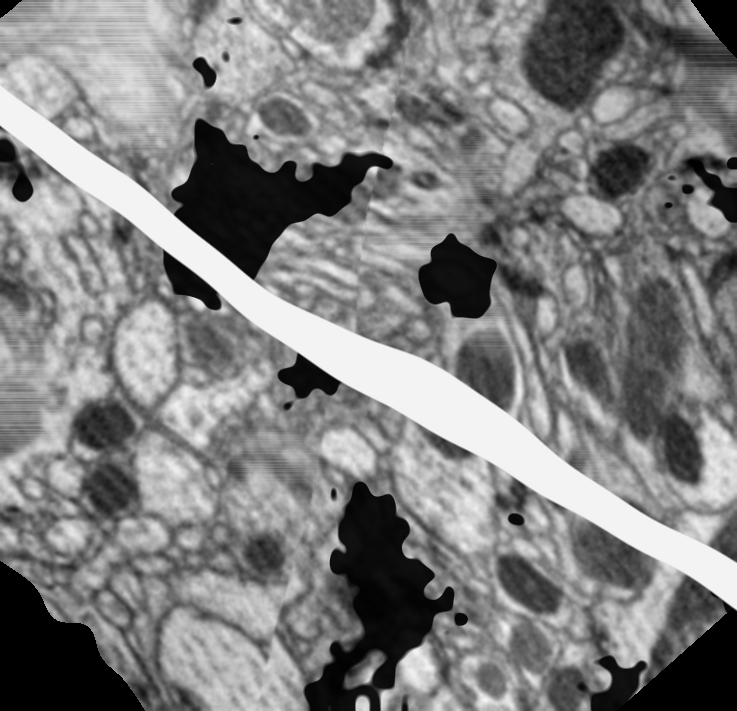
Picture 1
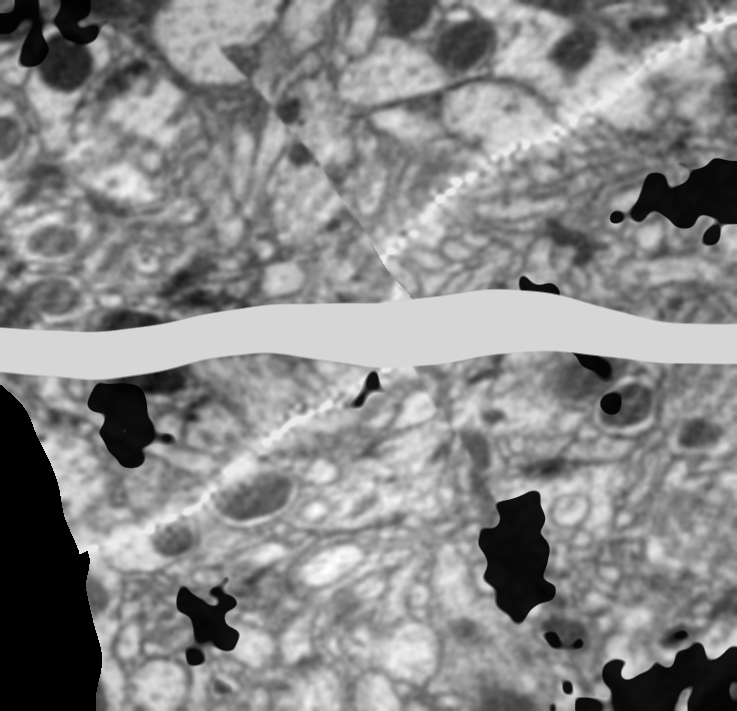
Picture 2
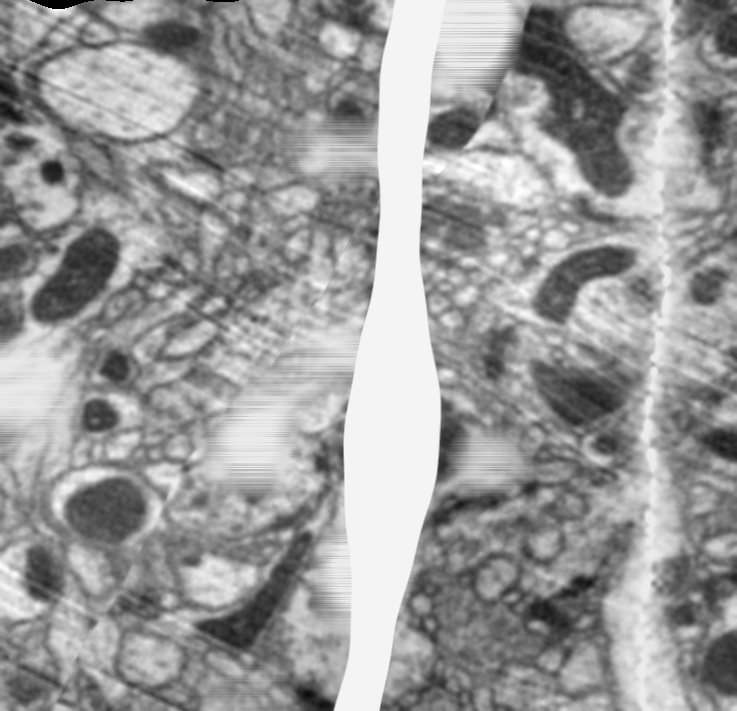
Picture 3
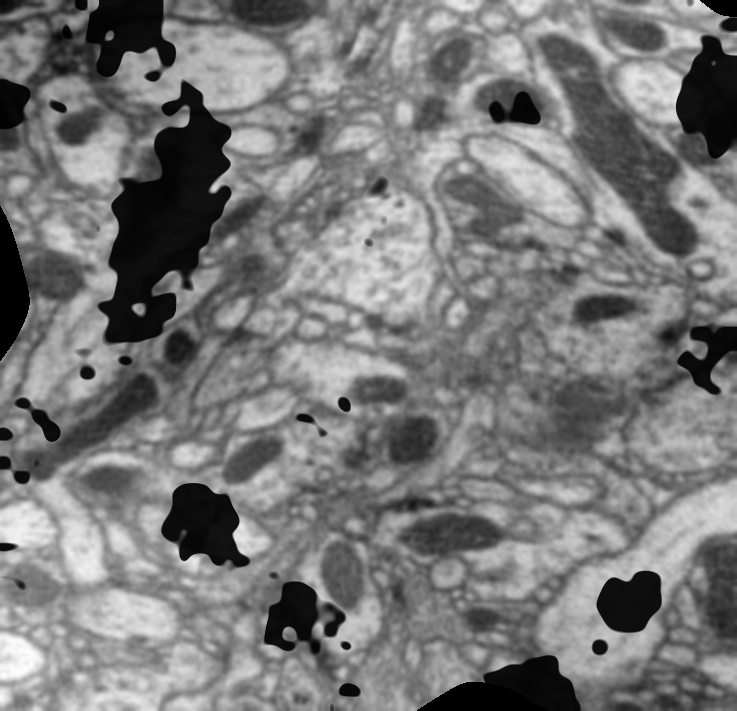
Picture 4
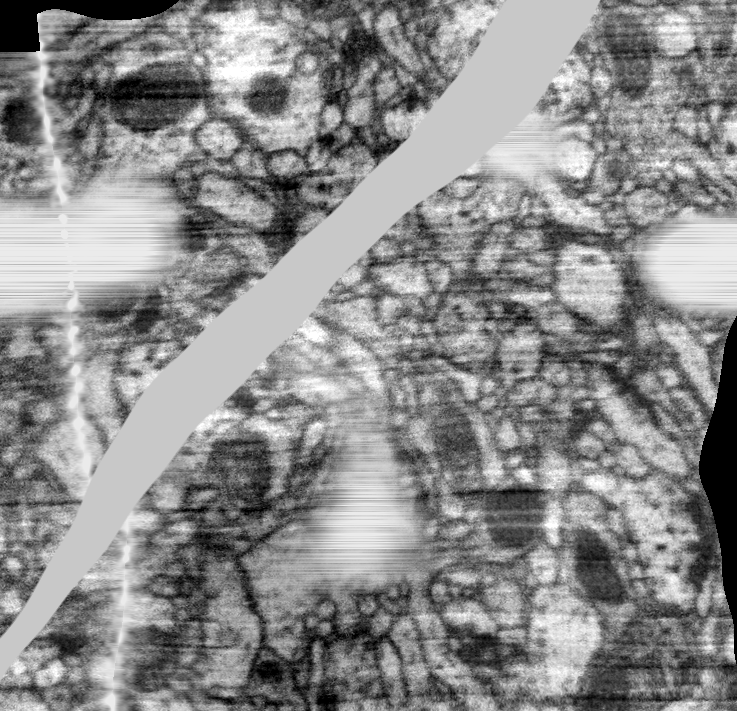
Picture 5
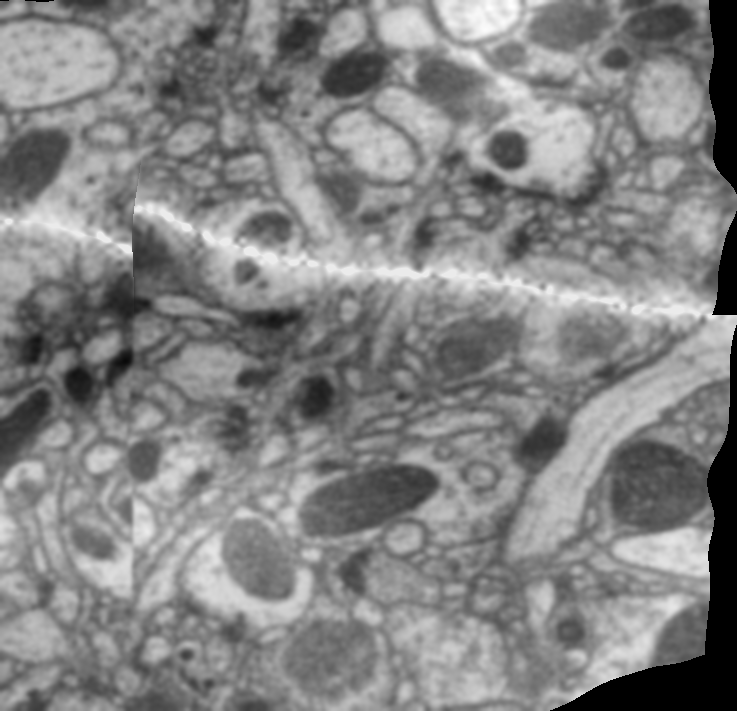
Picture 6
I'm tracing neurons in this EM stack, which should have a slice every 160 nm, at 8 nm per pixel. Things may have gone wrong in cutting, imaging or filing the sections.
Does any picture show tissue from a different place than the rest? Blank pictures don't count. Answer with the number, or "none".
5

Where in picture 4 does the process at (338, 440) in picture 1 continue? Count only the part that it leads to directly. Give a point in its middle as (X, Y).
(230, 315)

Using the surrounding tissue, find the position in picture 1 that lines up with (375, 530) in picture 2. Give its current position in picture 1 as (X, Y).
(559, 217)

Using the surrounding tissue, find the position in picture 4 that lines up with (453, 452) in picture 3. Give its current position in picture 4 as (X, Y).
(419, 457)

